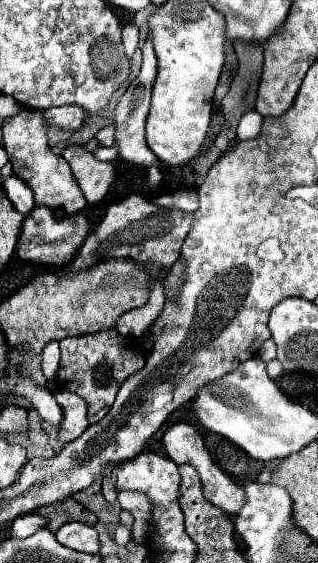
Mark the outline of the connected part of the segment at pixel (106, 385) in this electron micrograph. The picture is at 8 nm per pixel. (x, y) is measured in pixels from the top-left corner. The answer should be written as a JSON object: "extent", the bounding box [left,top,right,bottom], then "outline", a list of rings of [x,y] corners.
{"extent":[57,330,145,424],"outline":[[[101,330],[95,334],[65,338],[59,342],[61,346],[61,362],[57,370],[57,382],[63,390],[75,392],[87,404],[89,424],[99,422],[115,402],[115,394],[119,386],[135,372],[145,366],[145,354],[137,340],[121,336],[117,330]]]}

